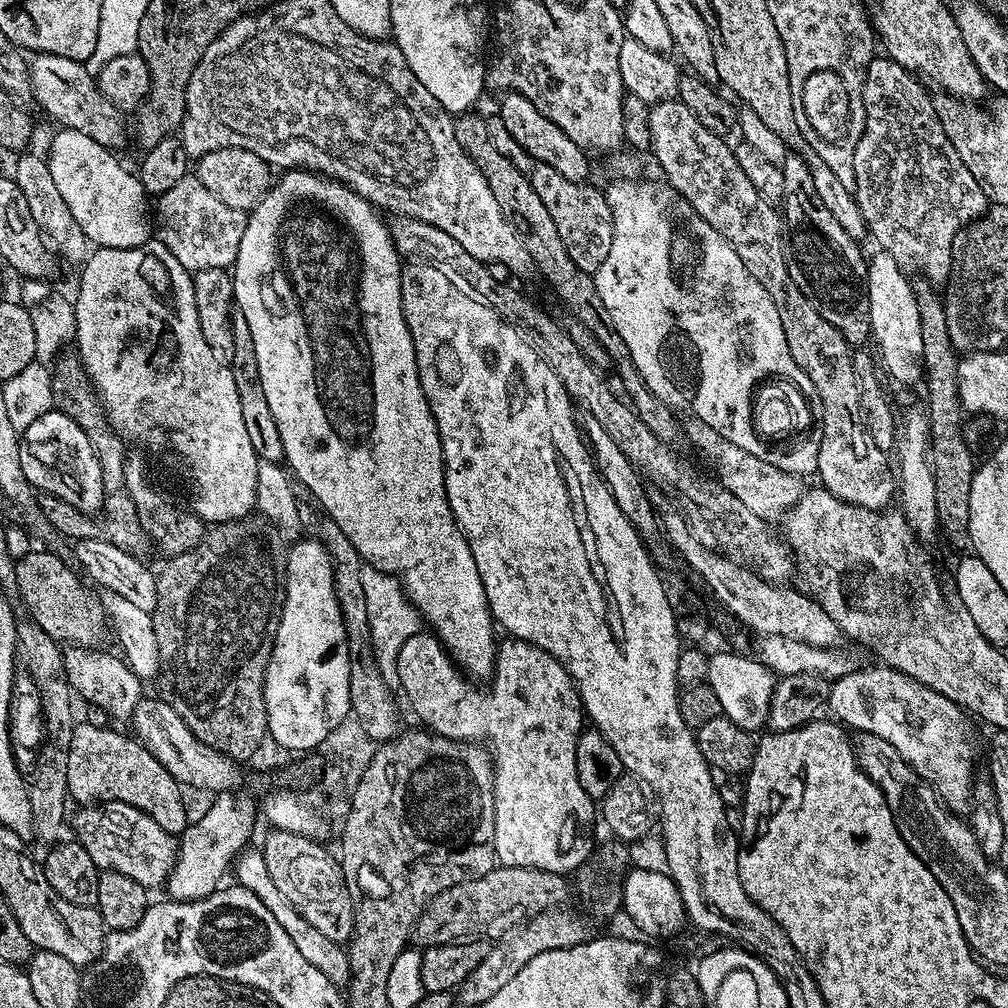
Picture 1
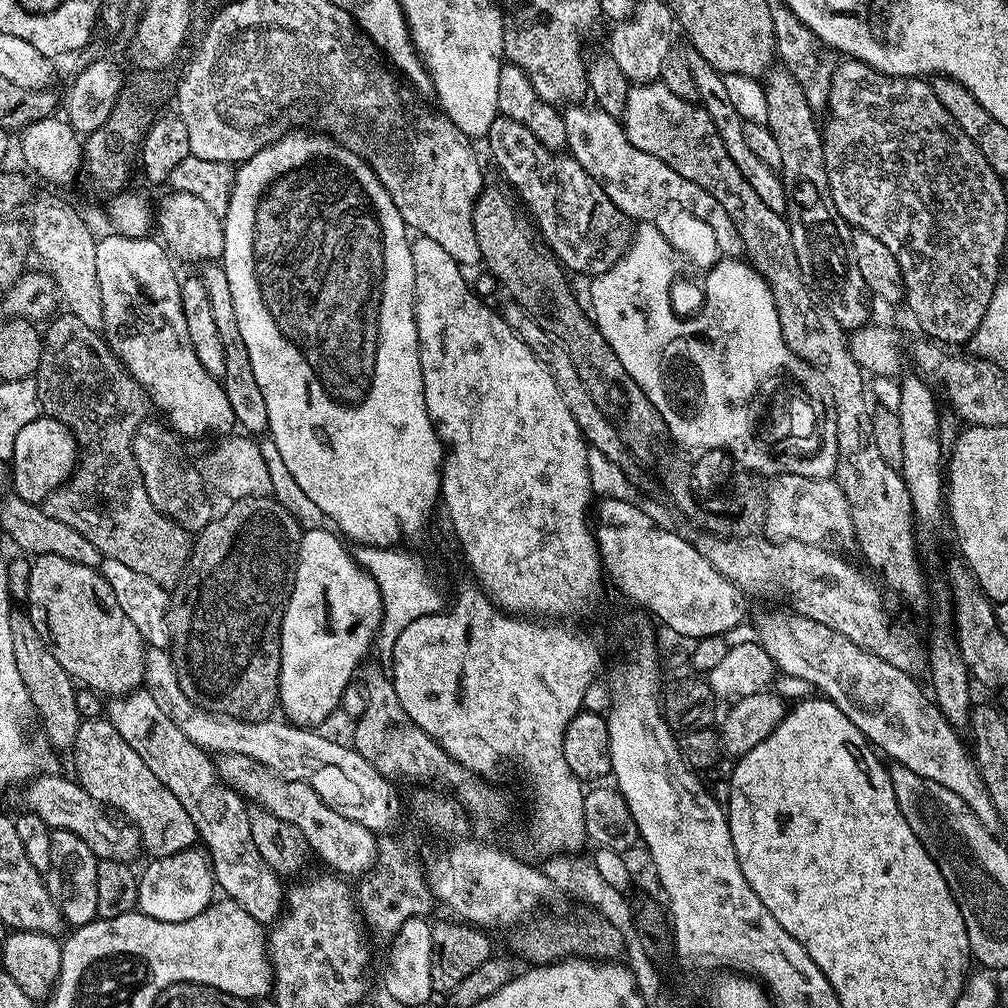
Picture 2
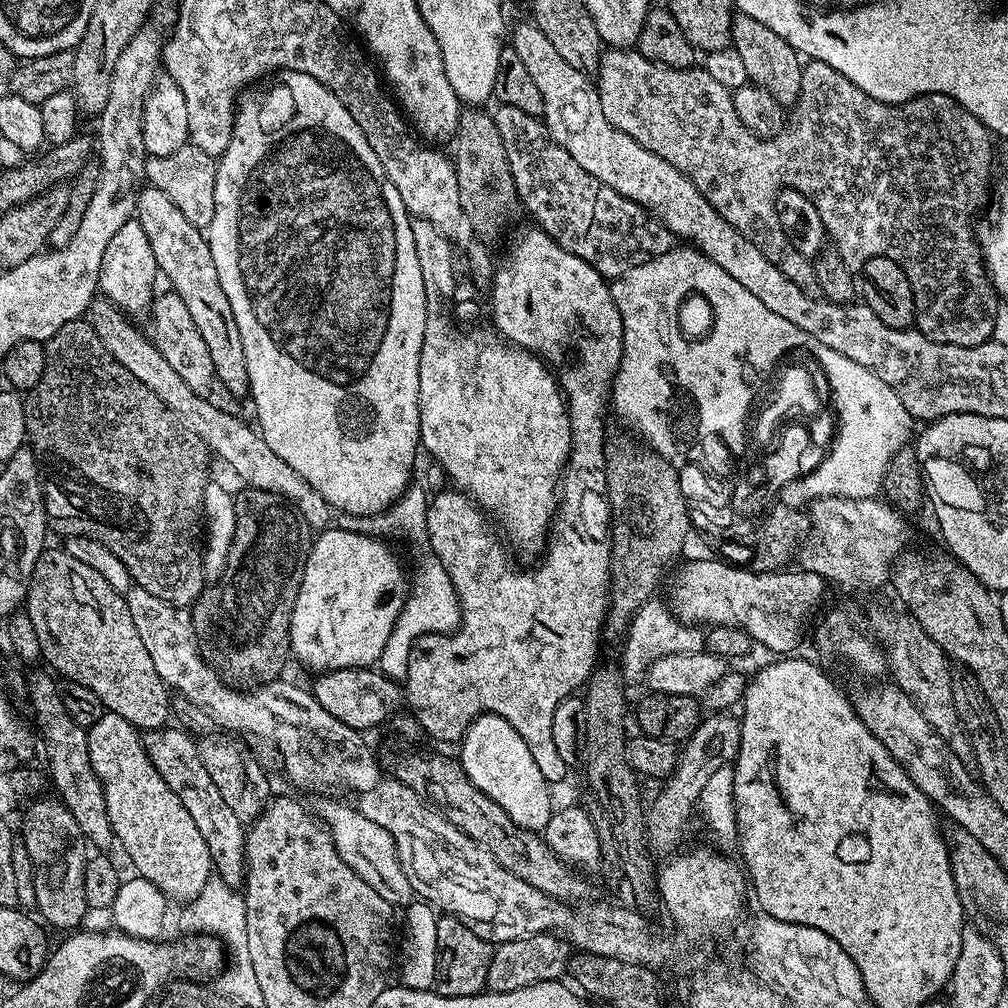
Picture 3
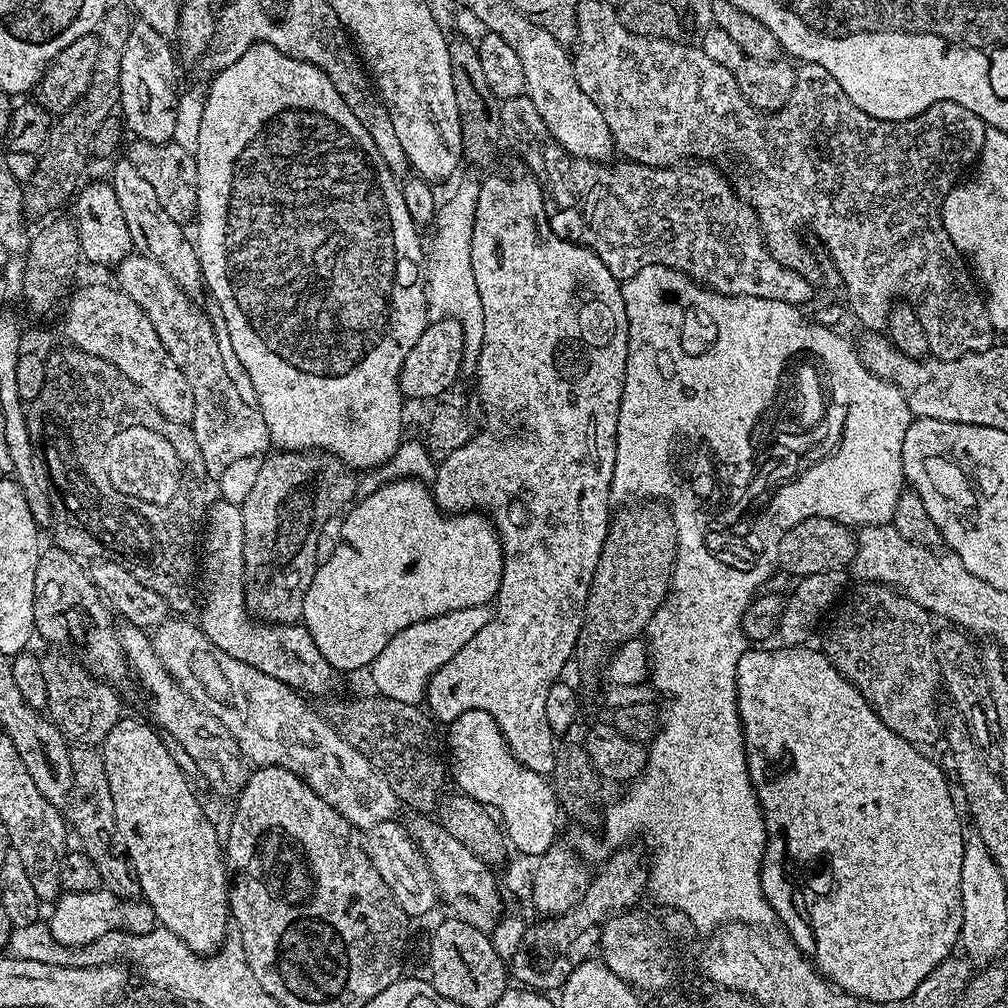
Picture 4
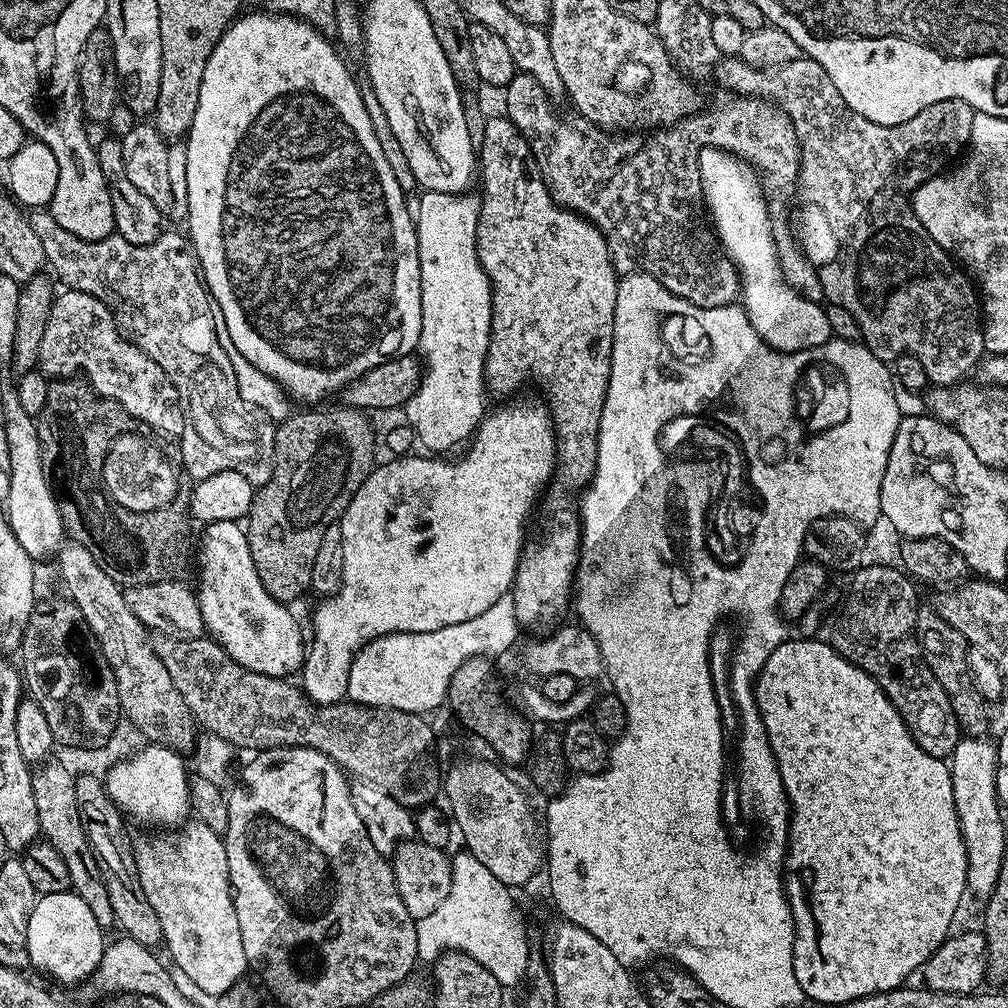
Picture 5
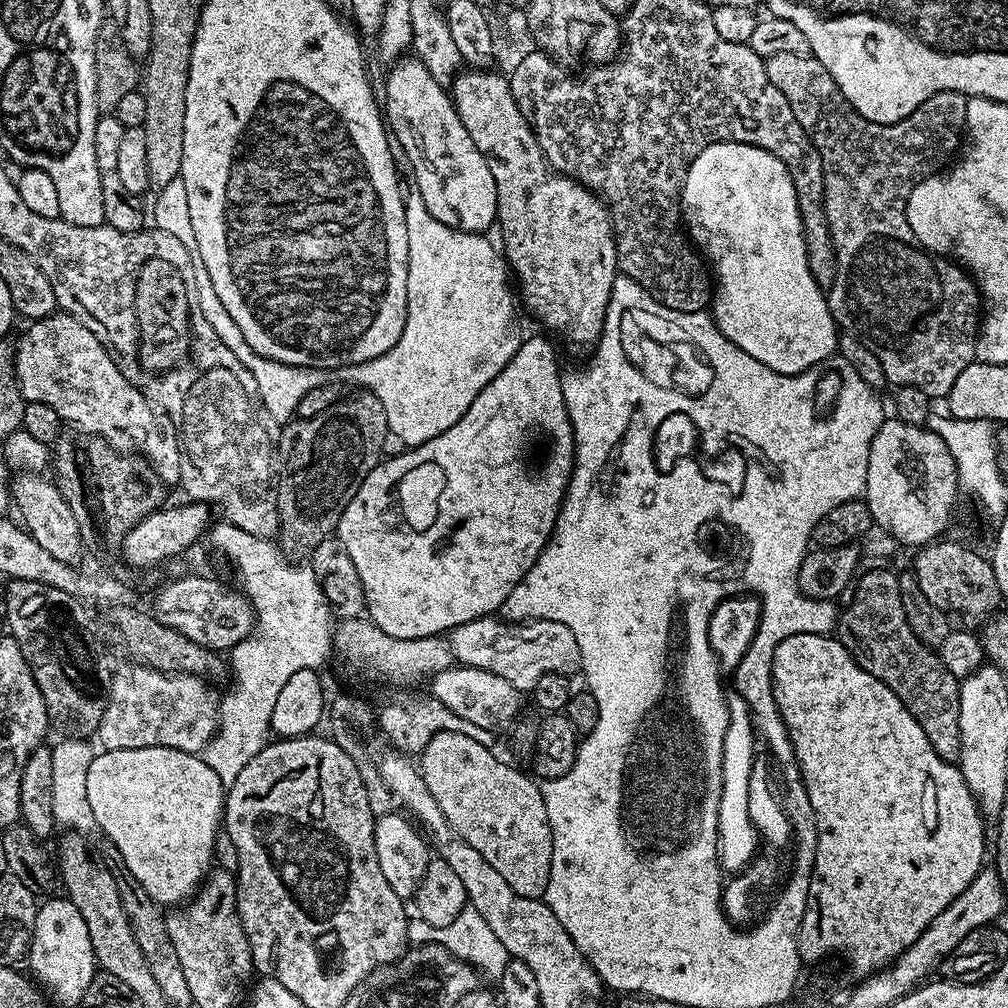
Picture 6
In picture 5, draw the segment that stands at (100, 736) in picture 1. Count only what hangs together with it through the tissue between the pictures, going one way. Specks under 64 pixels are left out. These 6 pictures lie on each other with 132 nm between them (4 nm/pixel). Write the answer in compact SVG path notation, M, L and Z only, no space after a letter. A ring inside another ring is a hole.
M195 818L189 819L183 827L172 833L174 833L173 836L156 836L153 840L144 840L141 844L139 841L135 845L136 878L142 882L142 890L146 894L146 902L150 902L150 906L154 906L154 914L158 914L158 922L162 922L163 947L165 949L168 948L169 954L172 955L173 961L171 960L171 963L175 967L182 969L193 980L194 986L198 986L198 990L202 990L206 994L214 994L215 996L226 994L226 990L230 990L234 985L241 983L245 979L244 972L247 973L249 967L246 950L242 950L242 930L238 930L238 914L234 910L234 902L232 901L232 883L228 873L228 859L226 858L224 837L221 833L210 830L210 826L206 826Z

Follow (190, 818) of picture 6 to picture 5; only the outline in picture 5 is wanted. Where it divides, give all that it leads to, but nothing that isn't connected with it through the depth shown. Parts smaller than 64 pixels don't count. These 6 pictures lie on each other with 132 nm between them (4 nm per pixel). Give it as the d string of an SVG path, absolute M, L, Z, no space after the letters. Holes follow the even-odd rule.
M152 742L147 746L149 748L118 761L109 770L108 776L103 777L104 786L125 817L133 816L136 820L162 824L170 826L169 828L183 825L190 816L190 773L180 757L183 755L167 744Z

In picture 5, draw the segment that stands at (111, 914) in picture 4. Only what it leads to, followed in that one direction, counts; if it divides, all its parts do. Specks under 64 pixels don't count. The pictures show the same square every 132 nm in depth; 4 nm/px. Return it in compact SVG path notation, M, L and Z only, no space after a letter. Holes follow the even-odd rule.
M67 891L58 894L46 894L37 899L34 906L34 914L30 914L30 926L26 934L26 945L28 947L28 963L35 966L40 964L40 968L48 976L53 976L60 984L76 984L88 979L92 971L98 966L100 957L106 947L105 929L100 927L98 918L94 918L93 911L77 892Z

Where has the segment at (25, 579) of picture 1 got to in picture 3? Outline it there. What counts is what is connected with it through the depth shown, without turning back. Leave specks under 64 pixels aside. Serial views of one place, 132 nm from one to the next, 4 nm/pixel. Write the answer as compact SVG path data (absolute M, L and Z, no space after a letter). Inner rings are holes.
M63 547L41 551L32 580L28 583L26 611L38 634L41 657L45 661L48 659L47 667L53 673L61 672L65 681L73 680L86 686L86 690L94 690L107 711L126 718L126 722L133 724L137 730L163 728L169 723L170 689L158 670L154 670L154 662L150 654L146 654L146 646L142 646L142 637L134 627L134 618L130 618L127 599L116 592L114 586L98 574L98 570L90 570L86 562L70 558Z

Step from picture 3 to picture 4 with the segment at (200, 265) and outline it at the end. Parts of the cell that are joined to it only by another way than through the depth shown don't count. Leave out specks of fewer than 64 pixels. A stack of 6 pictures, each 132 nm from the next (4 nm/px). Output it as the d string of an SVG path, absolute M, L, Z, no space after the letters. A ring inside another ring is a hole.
M120 158L116 162L110 183L118 198L118 206L122 206L122 218L126 218L126 227L130 229L133 249L139 255L154 258L154 262L158 262L158 266L162 266L174 278L174 282L178 282L182 291L189 294L201 291L204 288L204 275L200 269L200 255L196 252L189 233L188 236L184 233L187 232L185 225L174 222L174 218L170 218L166 210L162 210L150 182L146 182L146 178L142 178L142 174L138 174L138 170L130 166L128 159Z

